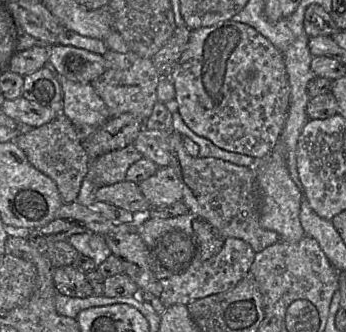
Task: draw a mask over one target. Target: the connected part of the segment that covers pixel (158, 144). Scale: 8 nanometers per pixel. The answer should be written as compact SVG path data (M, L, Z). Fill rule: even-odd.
M142 129L132 143L142 155L159 168L169 165L169 130Z

